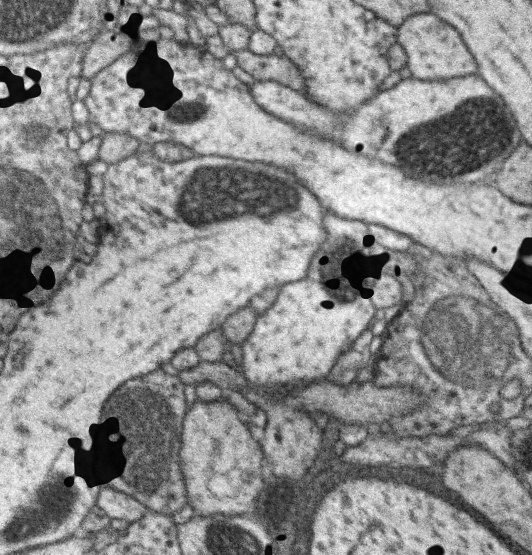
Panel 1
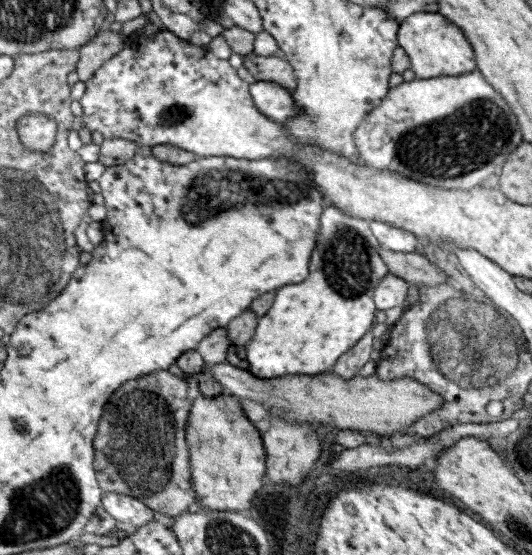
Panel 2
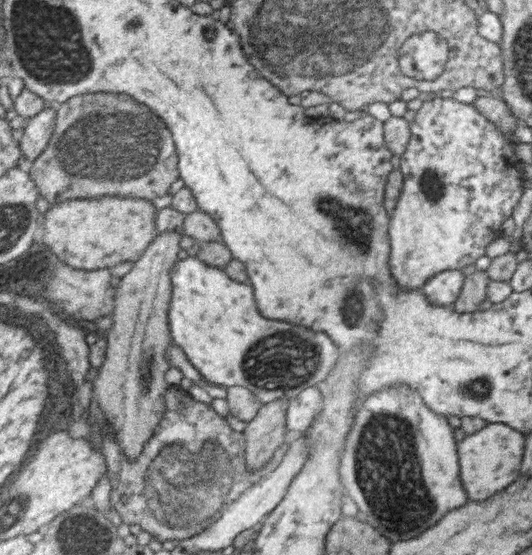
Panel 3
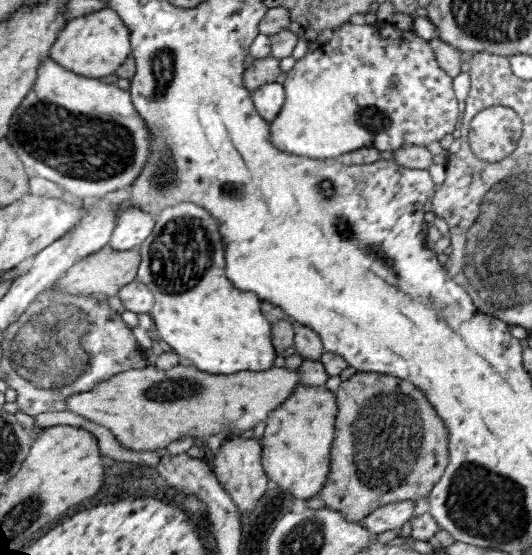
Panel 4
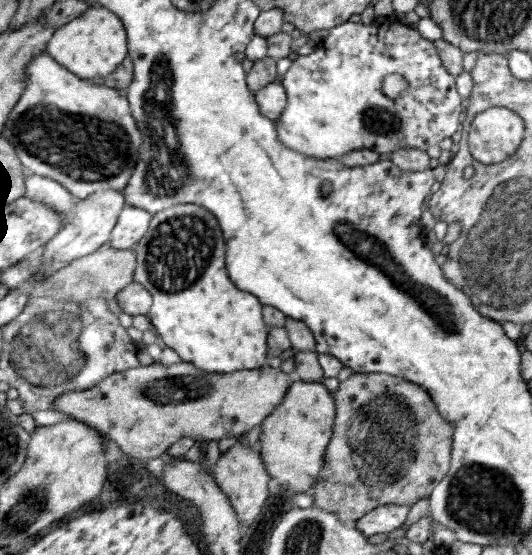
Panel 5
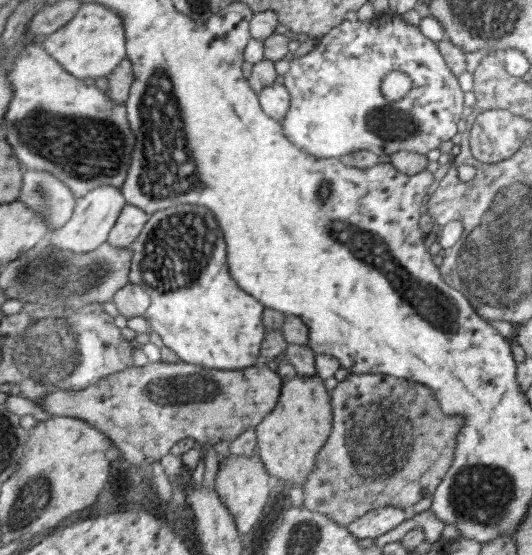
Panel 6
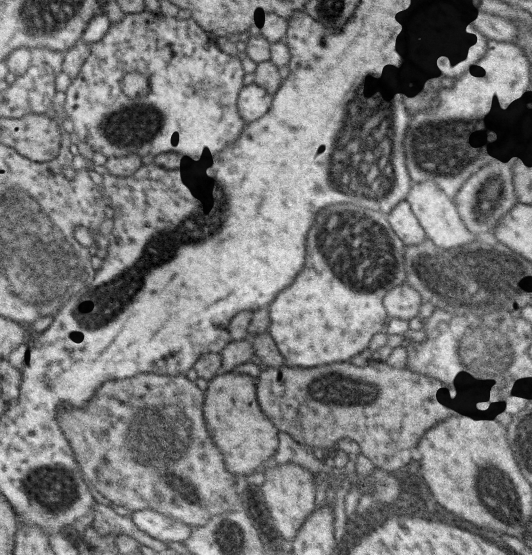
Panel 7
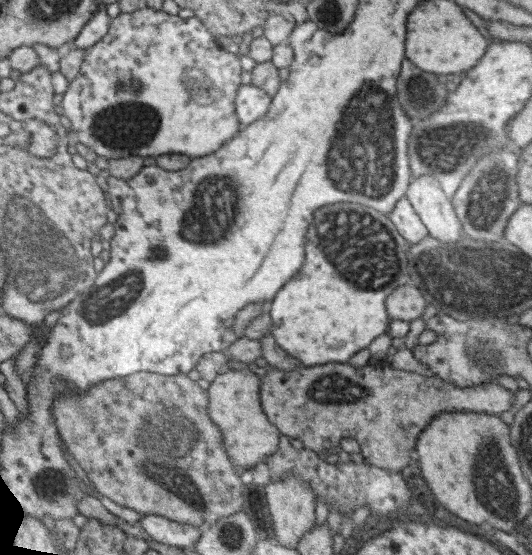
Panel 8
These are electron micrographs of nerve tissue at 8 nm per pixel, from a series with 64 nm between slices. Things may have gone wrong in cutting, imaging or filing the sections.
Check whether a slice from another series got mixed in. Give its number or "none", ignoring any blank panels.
none

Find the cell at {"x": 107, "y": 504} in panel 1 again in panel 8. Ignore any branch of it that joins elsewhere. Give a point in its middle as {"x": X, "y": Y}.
{"x": 161, "y": 530}

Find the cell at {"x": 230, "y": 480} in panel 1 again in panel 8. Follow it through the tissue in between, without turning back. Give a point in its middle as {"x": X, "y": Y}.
{"x": 234, "y": 405}

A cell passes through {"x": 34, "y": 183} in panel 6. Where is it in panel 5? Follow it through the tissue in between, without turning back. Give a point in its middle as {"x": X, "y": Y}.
{"x": 40, "y": 189}

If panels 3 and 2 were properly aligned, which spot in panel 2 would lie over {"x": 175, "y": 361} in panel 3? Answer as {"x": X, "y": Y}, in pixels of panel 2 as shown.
{"x": 354, "y": 364}

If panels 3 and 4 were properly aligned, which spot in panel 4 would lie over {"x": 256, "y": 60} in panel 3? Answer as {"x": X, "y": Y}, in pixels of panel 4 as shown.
{"x": 482, "y": 299}

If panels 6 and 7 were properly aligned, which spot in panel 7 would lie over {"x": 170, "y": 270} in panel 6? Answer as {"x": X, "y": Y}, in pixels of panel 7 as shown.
{"x": 361, "y": 270}

